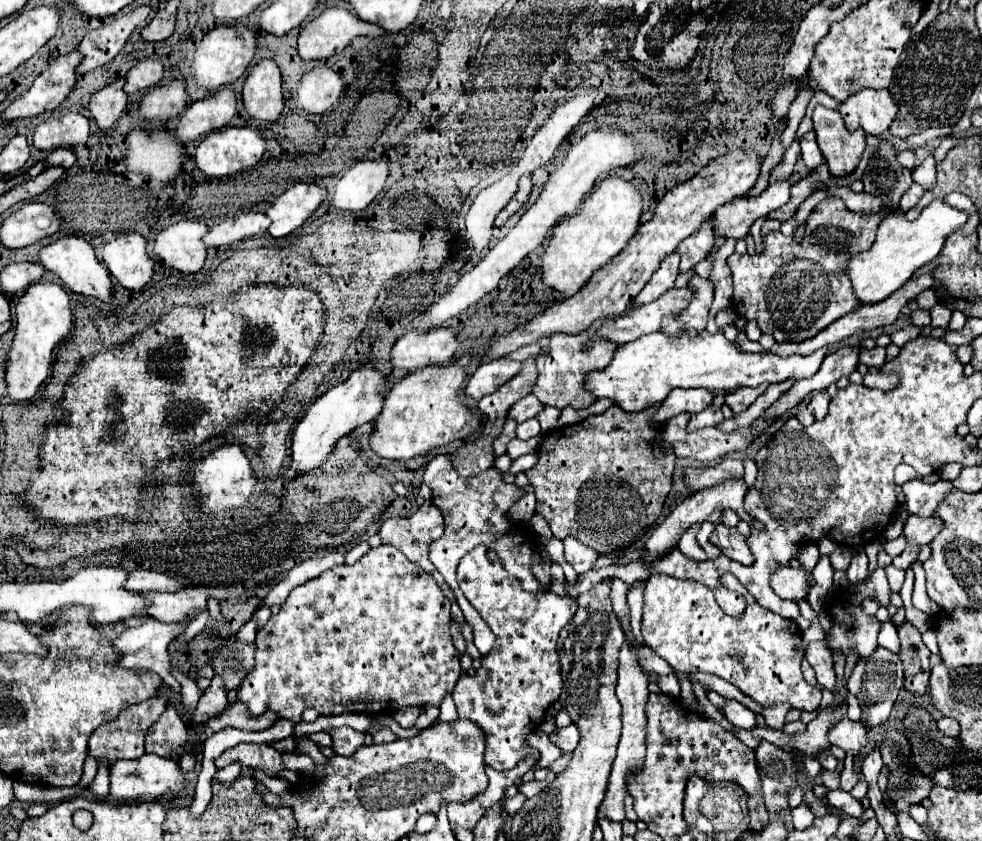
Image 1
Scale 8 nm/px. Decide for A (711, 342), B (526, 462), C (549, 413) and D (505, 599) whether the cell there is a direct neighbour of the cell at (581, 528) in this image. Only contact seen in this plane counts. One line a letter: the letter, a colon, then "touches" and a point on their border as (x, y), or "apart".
A: touches (633, 412)
B: touches (535, 464)
C: touches (549, 430)
D: apart

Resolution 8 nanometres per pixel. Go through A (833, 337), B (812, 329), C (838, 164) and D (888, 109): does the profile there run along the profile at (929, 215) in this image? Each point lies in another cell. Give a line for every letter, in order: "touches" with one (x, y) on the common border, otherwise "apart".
A: touches (888, 295)
B: touches (857, 254)
C: apart
D: apart

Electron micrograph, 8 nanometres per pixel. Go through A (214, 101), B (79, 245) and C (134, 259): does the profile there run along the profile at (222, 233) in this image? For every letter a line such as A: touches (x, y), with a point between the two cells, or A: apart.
A: apart
B: apart
C: apart

